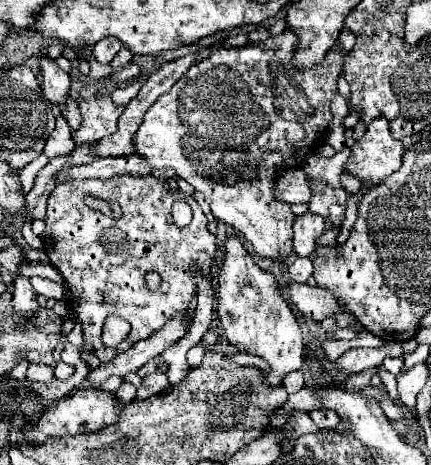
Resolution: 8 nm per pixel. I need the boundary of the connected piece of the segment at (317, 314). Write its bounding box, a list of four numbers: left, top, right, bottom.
[288,282,358,328]

